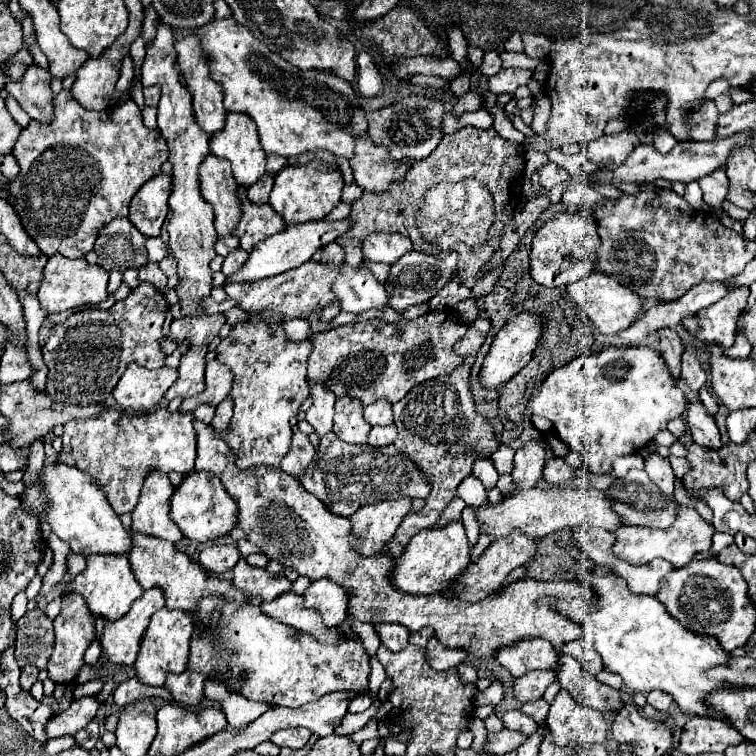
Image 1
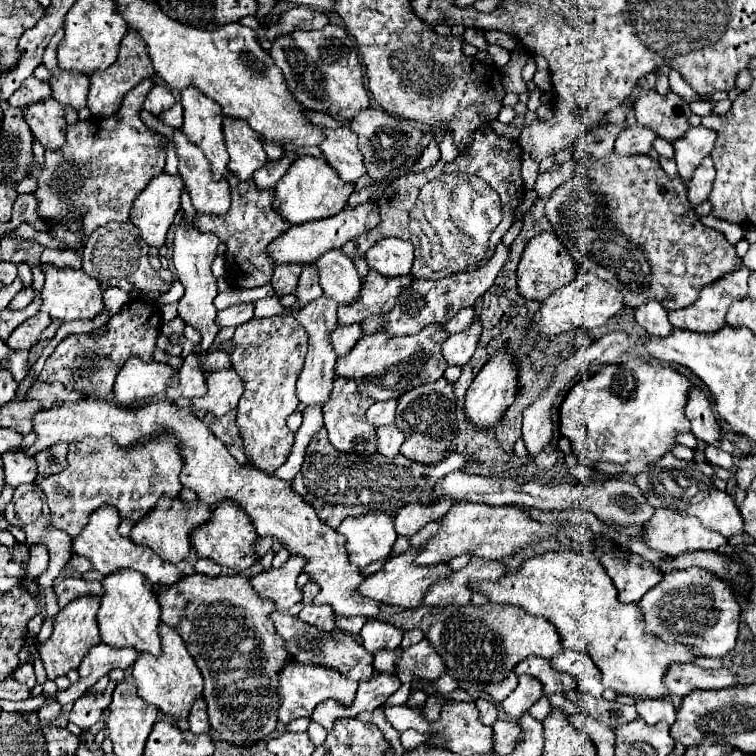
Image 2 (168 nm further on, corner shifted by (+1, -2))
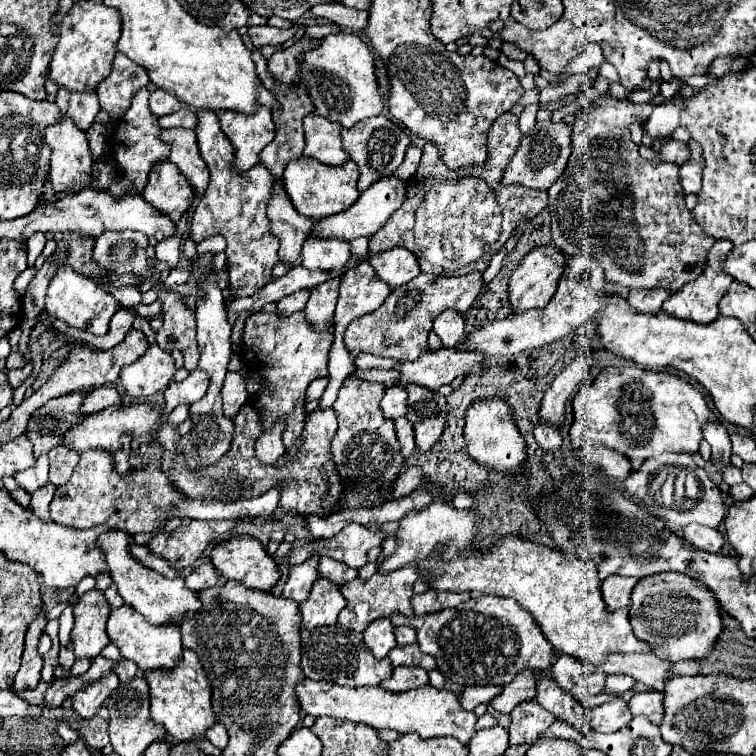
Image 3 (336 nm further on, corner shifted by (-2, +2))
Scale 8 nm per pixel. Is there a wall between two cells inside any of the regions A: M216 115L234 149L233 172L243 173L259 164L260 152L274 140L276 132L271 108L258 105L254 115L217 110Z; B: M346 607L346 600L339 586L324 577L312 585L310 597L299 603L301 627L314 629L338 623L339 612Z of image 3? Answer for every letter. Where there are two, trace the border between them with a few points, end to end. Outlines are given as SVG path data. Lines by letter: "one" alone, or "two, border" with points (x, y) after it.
A: one
B: one

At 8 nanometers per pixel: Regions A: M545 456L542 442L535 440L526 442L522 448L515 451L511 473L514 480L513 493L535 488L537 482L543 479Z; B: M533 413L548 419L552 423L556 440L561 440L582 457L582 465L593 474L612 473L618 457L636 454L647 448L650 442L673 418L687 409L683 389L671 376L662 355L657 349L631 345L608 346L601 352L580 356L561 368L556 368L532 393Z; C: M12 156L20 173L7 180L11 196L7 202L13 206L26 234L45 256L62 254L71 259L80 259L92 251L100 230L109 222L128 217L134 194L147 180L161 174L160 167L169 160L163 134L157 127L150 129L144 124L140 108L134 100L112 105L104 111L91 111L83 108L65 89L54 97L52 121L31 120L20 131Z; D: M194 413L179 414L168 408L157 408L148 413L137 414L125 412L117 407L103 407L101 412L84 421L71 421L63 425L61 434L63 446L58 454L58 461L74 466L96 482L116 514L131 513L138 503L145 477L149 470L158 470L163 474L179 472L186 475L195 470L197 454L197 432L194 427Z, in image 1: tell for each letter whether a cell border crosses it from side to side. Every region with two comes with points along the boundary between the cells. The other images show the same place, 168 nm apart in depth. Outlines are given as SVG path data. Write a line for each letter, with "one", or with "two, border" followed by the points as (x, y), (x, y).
A: one
B: one
C: one
D: one

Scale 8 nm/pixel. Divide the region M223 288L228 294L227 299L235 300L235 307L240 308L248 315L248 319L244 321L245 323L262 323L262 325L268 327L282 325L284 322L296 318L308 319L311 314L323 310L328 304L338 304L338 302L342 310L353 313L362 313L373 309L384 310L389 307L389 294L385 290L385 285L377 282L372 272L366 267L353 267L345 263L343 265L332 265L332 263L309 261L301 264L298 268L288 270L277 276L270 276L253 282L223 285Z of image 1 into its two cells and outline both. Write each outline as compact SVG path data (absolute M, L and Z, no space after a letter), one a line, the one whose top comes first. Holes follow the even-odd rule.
M309 261L277 276L253 282L223 285L223 288L228 294L227 299L235 300L235 307L248 315L245 323L262 323L272 327L296 318L308 319L311 314L323 310L328 304L338 304L338 298L333 293L333 283L340 271L341 265Z
M343 263L333 283L342 310L362 313L367 310L384 310L389 307L389 294L385 285L376 281L366 267L353 267Z

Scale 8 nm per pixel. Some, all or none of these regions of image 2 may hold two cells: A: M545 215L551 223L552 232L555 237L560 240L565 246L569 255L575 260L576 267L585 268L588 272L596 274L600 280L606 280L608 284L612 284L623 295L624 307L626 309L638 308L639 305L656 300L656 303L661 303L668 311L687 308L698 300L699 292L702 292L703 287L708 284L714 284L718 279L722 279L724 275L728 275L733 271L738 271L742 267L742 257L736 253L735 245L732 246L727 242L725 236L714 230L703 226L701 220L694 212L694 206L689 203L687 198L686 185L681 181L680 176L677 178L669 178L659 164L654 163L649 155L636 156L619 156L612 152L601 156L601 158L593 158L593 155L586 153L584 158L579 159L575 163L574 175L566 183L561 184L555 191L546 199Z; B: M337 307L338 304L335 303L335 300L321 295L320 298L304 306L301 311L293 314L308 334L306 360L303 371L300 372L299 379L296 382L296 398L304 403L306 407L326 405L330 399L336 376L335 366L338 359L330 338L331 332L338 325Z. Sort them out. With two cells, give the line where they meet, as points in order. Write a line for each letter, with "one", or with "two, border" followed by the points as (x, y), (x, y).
A: one
B: one

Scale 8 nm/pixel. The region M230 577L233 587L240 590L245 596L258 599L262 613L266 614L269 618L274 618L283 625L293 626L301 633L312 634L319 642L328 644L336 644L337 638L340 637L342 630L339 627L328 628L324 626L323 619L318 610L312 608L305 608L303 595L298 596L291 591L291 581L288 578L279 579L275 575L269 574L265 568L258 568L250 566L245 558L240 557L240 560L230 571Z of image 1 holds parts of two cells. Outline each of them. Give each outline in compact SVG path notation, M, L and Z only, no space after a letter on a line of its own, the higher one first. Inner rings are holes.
M242 557L230 571L230 577L233 587L245 596L258 599L260 603L271 602L279 594L291 591L291 581L288 578L279 579L269 574L265 568L250 566Z
M292 591L279 594L271 602L262 602L259 607L269 618L283 622L283 625L293 626L301 633L312 634L319 642L336 644L337 638L343 633L339 627L324 626L318 610L305 608L303 595L298 596Z

